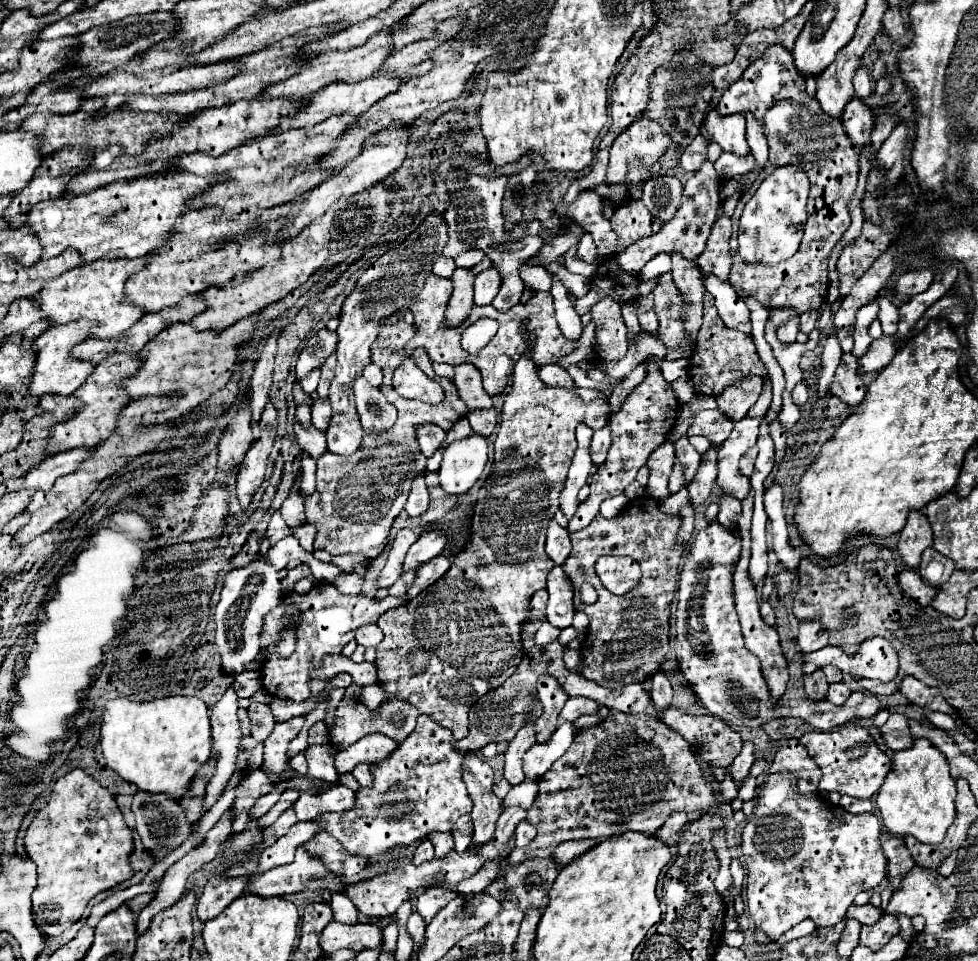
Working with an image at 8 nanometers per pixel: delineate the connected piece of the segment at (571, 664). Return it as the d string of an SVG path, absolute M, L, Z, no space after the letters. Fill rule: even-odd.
M565 648L565 666L567 666L571 672L581 674L581 672L583 672L583 660L581 660L579 652Z

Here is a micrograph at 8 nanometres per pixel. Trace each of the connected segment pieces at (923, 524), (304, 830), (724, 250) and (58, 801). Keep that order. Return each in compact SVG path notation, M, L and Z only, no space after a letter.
M915 510L909 514L905 528L901 530L899 536L899 556L903 558L907 568L917 568L921 554L925 548L929 548L933 544L933 532L929 526L929 520L923 512Z
M419 714L415 730L389 754L389 758L383 758L381 762L371 764L371 776L373 786L359 788L355 792L355 808L347 812L331 812L323 814L323 820L317 818L315 822L297 822L289 828L287 836L277 838L275 844L263 848L259 870L251 876L241 878L229 878L219 872L209 878L209 882L203 888L203 894L197 902L197 916L201 922L217 916L225 906L229 906L235 898L239 898L249 884L251 878L267 872L273 866L289 864L295 856L297 846L301 846L305 840L312 838L319 828L333 834L343 848L353 854L361 856L369 862L377 860L385 852L399 848L399 846L411 846L419 838L439 830L449 832L455 820L463 814L467 814L473 808L473 802L467 794L467 788L461 780L465 756L471 752L461 752L455 748L457 740L453 734L443 728L441 724L433 722L431 716Z
M721 214L713 228L711 236L707 240L707 248L697 258L697 266L705 274L721 274L721 278L729 276L731 270L731 254L729 254L729 236L731 236L731 218Z
M81 768L67 772L55 782L47 804L27 828L25 850L37 864L39 884L31 896L33 920L45 936L59 936L83 918L87 902L97 892L133 876L127 862L133 850L131 830L111 792Z

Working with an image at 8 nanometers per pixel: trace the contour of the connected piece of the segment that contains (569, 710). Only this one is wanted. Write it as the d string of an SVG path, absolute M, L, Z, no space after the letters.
M575 696L575 698L569 698L561 710L561 718L573 722L577 720L579 716L583 714L597 714L599 710L599 704L593 702L591 698L583 698L583 696Z

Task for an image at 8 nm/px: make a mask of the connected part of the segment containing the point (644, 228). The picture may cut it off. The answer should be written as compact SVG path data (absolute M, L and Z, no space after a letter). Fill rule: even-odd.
M633 200L627 206L617 208L611 218L611 226L621 238L621 246L617 248L617 252L625 250L629 244L637 242L639 238L651 236L653 234L651 222L653 222L653 216L649 214L649 210L645 210L643 202Z

